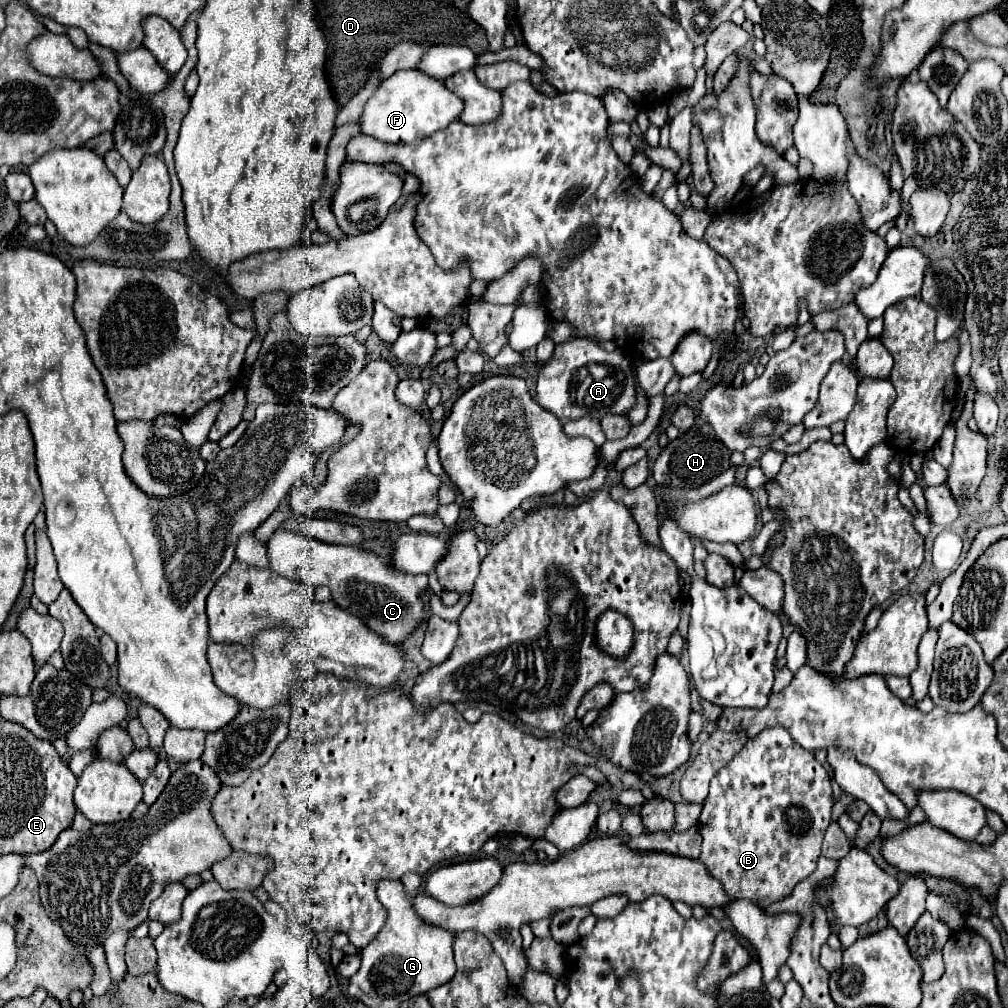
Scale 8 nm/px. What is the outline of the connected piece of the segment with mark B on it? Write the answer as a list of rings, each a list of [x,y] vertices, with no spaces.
[[[772,727],[772,729],[766,729],[762,731],[760,735],[756,735],[754,739],[750,739],[742,751],[732,759],[730,765],[726,765],[710,783],[710,793],[704,801],[704,809],[702,809],[702,815],[700,815],[700,821],[698,821],[698,831],[702,833],[702,853],[700,853],[700,861],[704,863],[706,871],[710,877],[718,879],[722,889],[726,891],[726,895],[730,899],[750,899],[752,903],[758,903],[758,907],[766,907],[766,905],[772,905],[774,901],[780,901],[784,899],[786,895],[792,893],[792,889],[796,887],[798,881],[806,879],[814,869],[816,869],[816,861],[820,857],[820,843],[822,843],[822,837],[824,837],[824,831],[828,829],[830,825],[830,813],[832,813],[832,785],[830,785],[830,773],[814,759],[814,755],[802,747],[798,747],[798,743],[794,743],[794,739],[790,737],[790,733],[782,727]]]

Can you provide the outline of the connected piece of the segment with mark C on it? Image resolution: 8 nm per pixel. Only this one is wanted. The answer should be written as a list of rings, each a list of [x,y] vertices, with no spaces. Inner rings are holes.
[[[274,531],[266,543],[266,549],[274,573],[294,581],[328,587],[336,605],[340,605],[344,611],[352,611],[352,615],[360,617],[370,631],[376,631],[390,645],[404,643],[422,619],[424,591],[428,589],[426,575],[406,575],[384,565],[372,551],[352,545],[322,543],[300,531]]]

